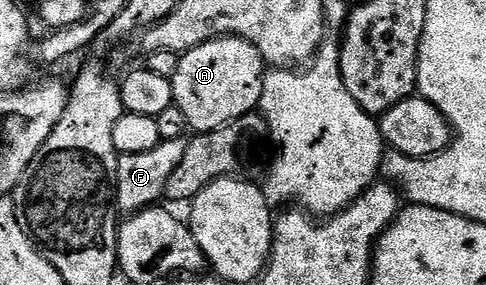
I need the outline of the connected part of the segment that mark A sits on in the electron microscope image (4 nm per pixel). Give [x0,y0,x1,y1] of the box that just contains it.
[170,36,265,133]

